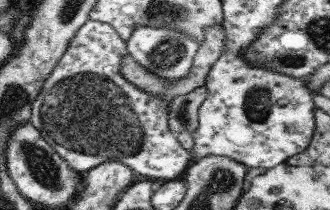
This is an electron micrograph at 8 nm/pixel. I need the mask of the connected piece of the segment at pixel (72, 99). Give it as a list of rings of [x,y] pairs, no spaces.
[[[90,19],[86,21],[86,23],[76,31],[74,37],[70,39],[68,49],[64,51],[62,57],[58,60],[58,63],[53,67],[52,73],[44,80],[43,86],[40,88],[36,99],[33,99],[30,122],[48,142],[48,145],[56,150],[56,153],[60,155],[71,168],[81,174],[86,173],[97,165],[103,164],[105,161],[116,160],[121,164],[132,168],[136,178],[156,180],[160,183],[163,181],[181,179],[182,173],[185,173],[185,169],[192,163],[193,157],[192,152],[186,150],[180,142],[178,142],[177,136],[169,130],[167,120],[167,105],[169,98],[164,95],[152,95],[151,93],[146,93],[122,77],[119,69],[121,66],[121,59],[126,53],[129,53],[126,42],[120,38],[120,35],[116,33],[116,30],[112,26],[108,25],[108,23],[102,23],[101,21]]]

